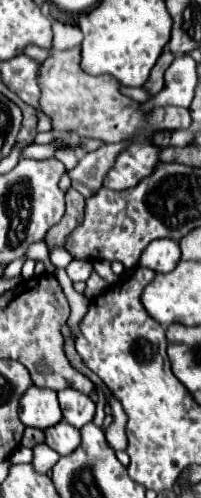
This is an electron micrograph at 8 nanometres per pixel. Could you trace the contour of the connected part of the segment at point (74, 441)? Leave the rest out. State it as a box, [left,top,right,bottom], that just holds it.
[44,421,80,455]

